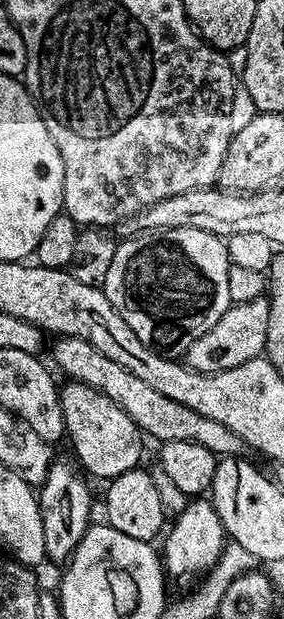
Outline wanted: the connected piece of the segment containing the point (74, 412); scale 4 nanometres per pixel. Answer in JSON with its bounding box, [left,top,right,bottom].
[59,380,144,480]

